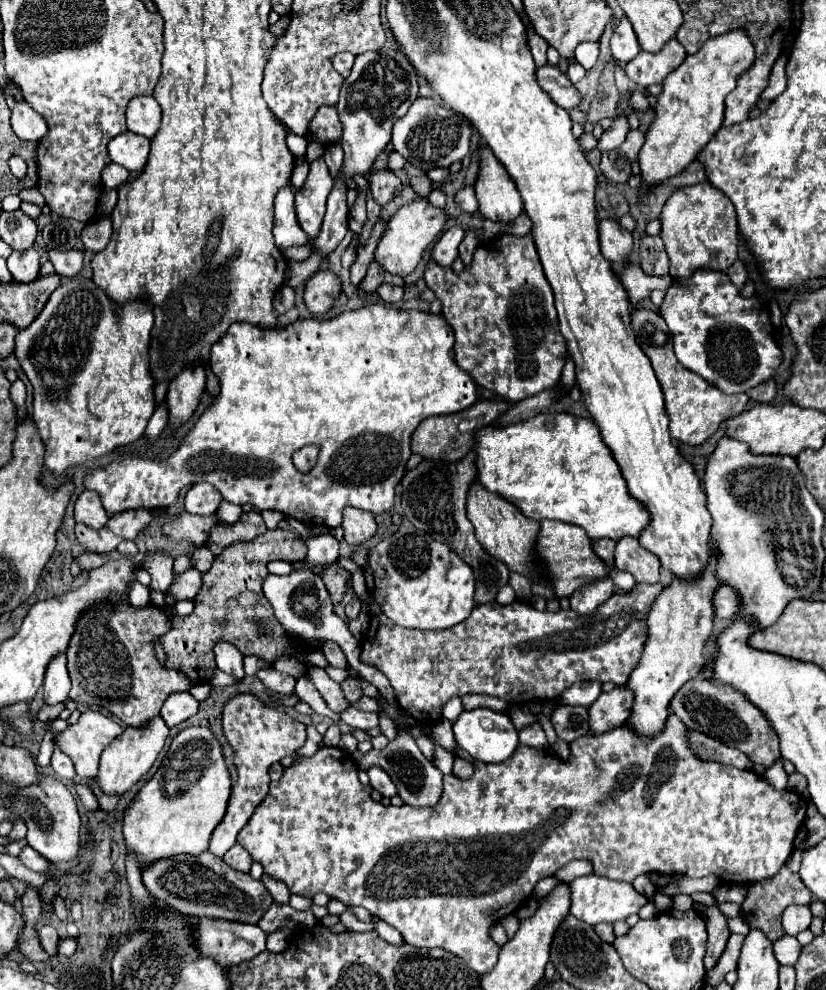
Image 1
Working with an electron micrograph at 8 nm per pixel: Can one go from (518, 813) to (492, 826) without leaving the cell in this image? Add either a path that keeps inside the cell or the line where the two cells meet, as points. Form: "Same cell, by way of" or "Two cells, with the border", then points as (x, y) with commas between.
Same cell, by way of (511, 820)

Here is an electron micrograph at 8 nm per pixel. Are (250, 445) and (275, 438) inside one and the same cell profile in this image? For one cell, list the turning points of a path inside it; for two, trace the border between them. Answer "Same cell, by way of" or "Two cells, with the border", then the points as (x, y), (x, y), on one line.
Same cell, by way of (264, 444)

